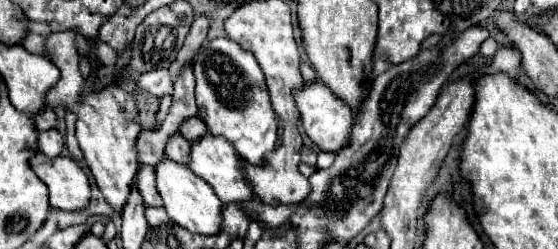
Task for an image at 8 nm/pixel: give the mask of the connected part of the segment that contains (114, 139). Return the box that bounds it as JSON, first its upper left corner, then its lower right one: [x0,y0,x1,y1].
[46,31,138,215]

